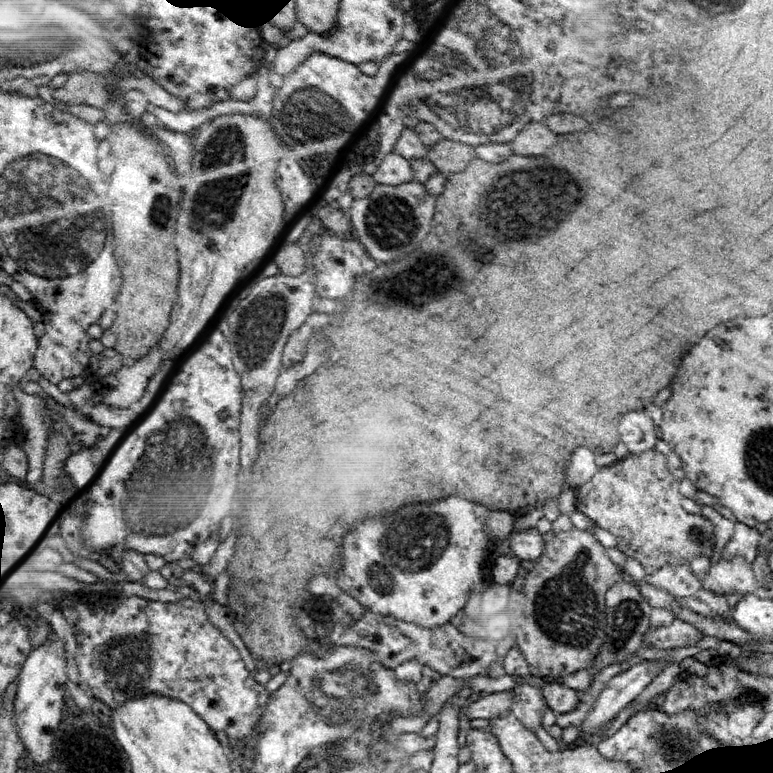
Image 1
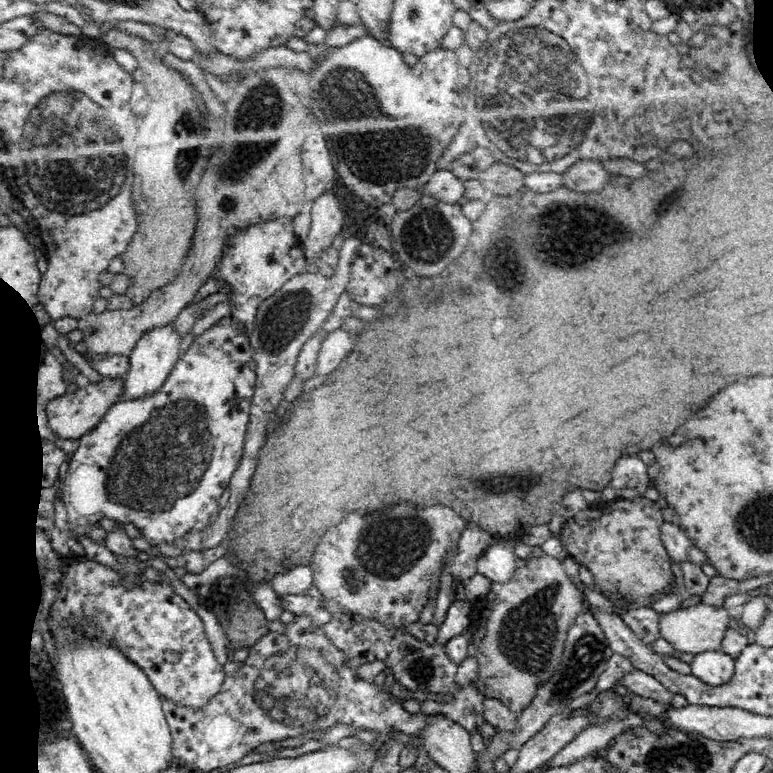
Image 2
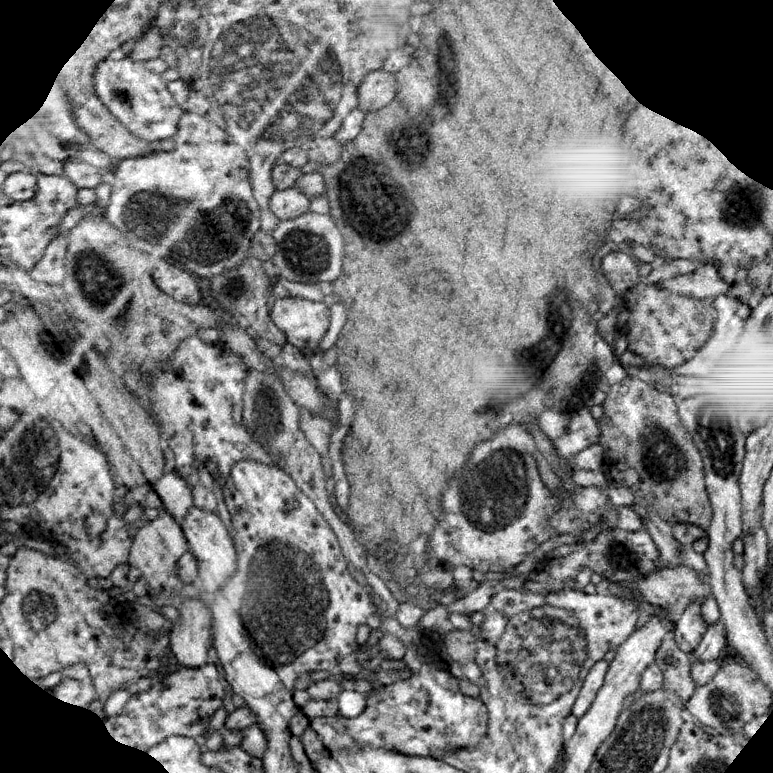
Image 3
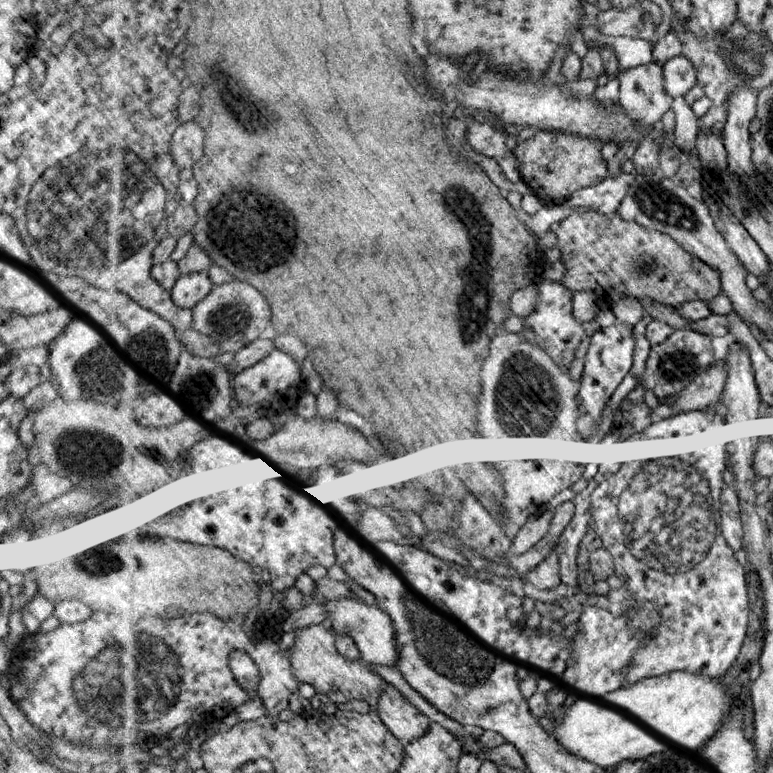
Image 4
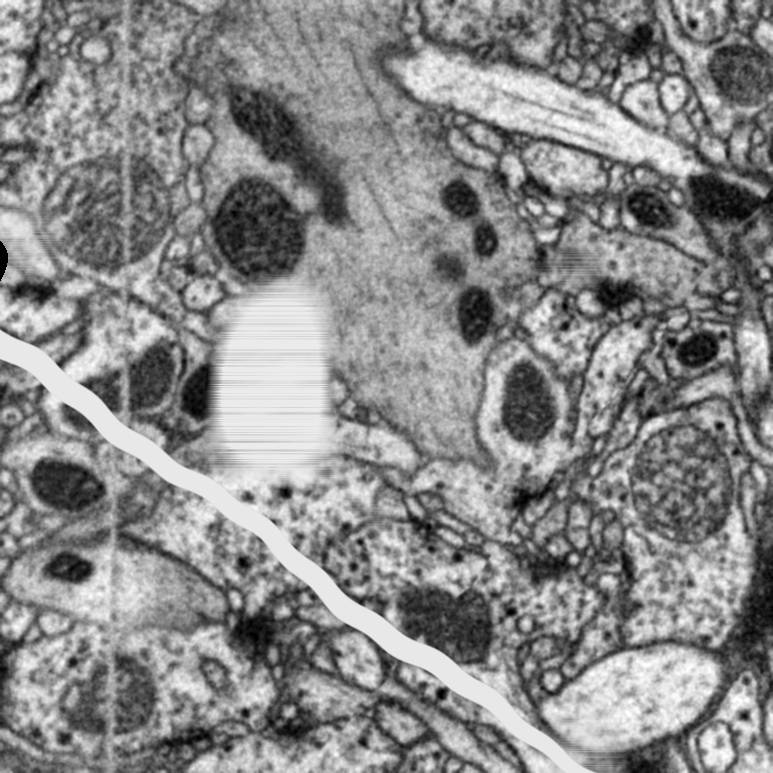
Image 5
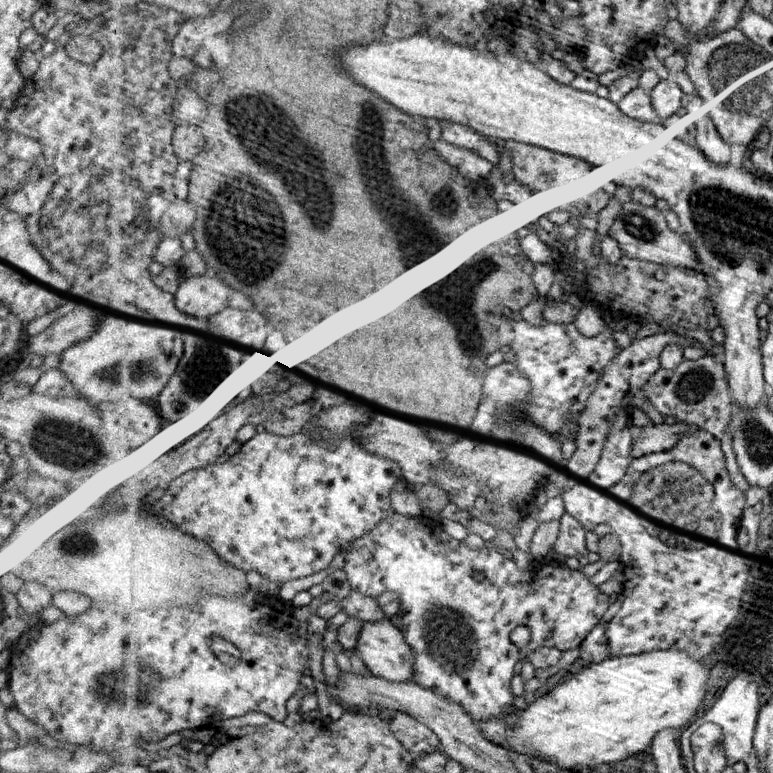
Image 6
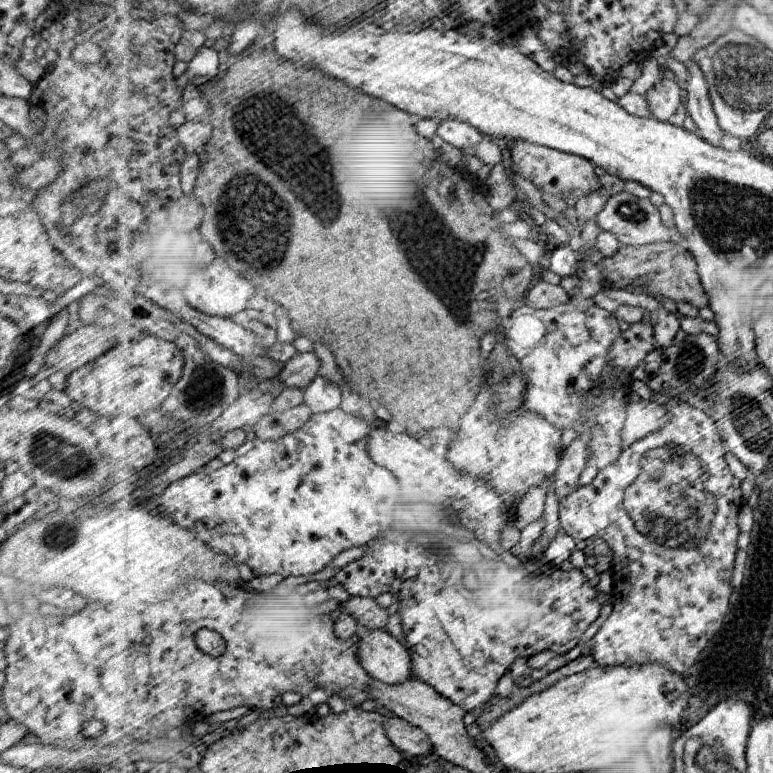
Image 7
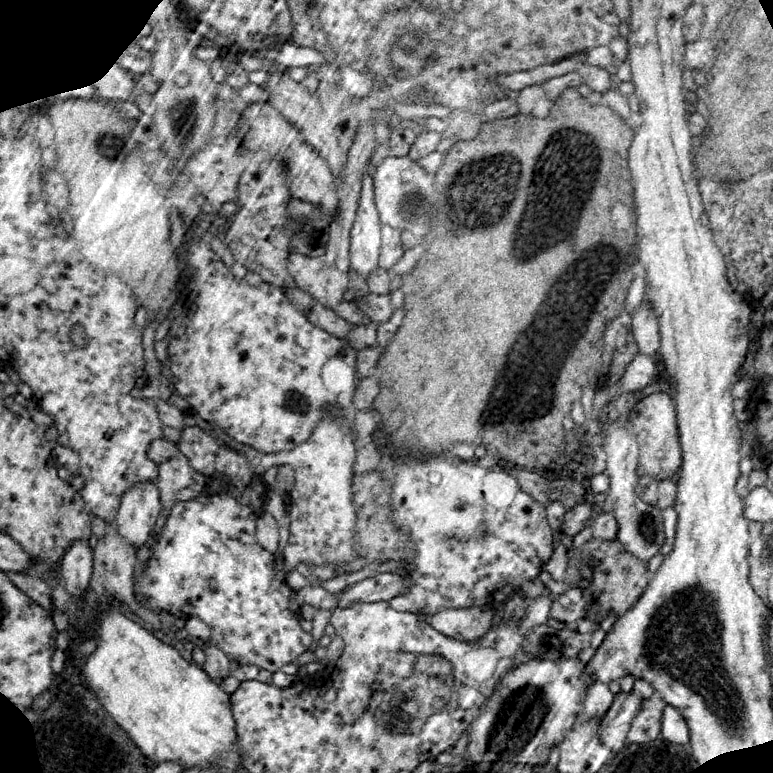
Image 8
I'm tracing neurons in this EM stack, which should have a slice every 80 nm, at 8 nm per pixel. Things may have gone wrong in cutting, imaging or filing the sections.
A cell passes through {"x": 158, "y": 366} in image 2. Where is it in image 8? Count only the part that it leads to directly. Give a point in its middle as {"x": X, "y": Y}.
{"x": 139, "y": 509}

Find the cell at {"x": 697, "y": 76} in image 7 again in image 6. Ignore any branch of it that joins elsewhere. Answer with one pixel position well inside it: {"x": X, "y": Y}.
{"x": 709, "y": 139}

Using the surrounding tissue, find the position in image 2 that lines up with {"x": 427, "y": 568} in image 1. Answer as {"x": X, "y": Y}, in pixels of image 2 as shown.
{"x": 401, "y": 578}

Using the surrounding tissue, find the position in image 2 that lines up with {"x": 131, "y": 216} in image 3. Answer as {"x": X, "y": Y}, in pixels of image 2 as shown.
{"x": 333, "y": 85}

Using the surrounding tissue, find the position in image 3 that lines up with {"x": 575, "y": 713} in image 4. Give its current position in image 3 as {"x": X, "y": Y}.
{"x": 324, "y": 749}

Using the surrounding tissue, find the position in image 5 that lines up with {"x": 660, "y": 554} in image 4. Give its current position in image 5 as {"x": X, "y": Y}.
{"x": 675, "y": 522}

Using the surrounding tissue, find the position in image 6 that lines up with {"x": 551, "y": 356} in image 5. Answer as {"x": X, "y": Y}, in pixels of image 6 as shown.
{"x": 549, "y": 380}

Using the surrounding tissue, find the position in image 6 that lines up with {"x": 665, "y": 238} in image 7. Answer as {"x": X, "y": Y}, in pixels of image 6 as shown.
{"x": 668, "y": 255}

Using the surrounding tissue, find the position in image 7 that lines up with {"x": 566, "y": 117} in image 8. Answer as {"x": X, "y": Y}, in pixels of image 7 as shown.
{"x": 223, "y": 107}

